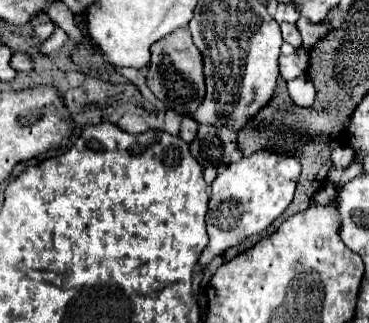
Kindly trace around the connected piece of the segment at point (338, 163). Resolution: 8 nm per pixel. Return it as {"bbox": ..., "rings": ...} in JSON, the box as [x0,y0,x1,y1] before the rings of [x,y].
{"bbox":[331,148,353,168],"rings":[[[335,148],[331,154],[331,162],[335,168],[349,168],[353,164],[353,150],[351,148]]]}

